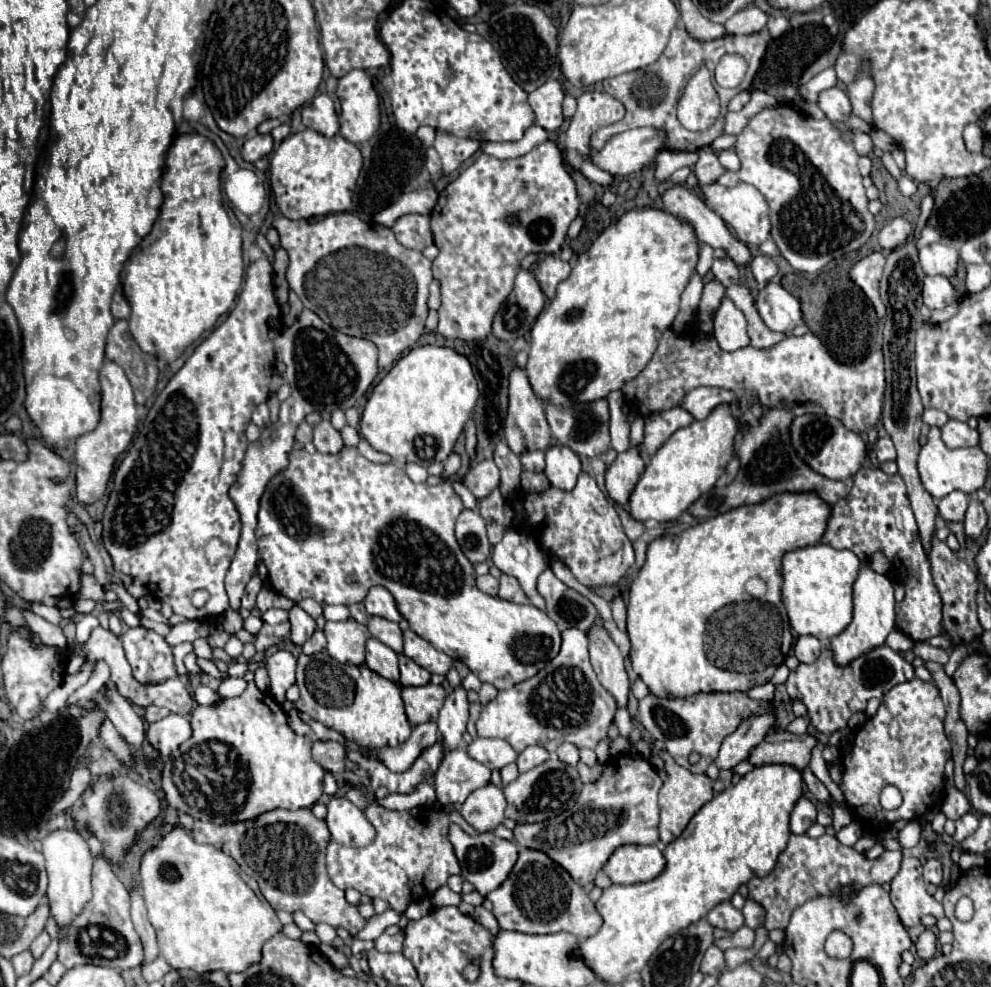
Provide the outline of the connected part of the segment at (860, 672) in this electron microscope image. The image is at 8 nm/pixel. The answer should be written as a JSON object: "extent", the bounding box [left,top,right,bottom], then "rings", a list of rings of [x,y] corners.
{"extent":[786,645,914,735],"rings":[[[882,645],[876,647],[860,657],[856,657],[852,663],[838,665],[834,661],[834,655],[828,647],[822,649],[820,657],[812,663],[800,663],[788,677],[786,689],[792,701],[802,701],[808,709],[808,719],[814,725],[814,729],[822,735],[832,735],[834,731],[846,727],[848,719],[866,709],[868,699],[882,697],[886,691],[890,691],[894,685],[914,679],[914,667],[894,649]]]}

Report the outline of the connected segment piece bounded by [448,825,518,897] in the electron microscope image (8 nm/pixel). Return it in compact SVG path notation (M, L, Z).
M450 825L448 829L448 841L452 843L452 849L456 853L456 859L460 861L462 867L462 877L474 885L474 889L480 895L488 895L492 889L498 889L502 881L508 877L510 869L514 867L518 859L518 847L514 841L506 841L496 837L494 833L478 833L478 835L468 835L464 833L458 825Z

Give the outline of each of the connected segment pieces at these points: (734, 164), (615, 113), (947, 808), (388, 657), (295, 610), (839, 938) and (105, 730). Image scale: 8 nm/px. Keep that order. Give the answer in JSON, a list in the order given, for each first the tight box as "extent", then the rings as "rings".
[{"extent":[718,149,740,171],"rings":[[[724,149],[724,151],[720,151],[720,153],[718,153],[718,157],[720,157],[720,163],[722,163],[722,167],[726,167],[726,169],[732,169],[732,171],[736,171],[736,169],[740,167],[738,155],[736,155],[732,149]]]},{"extent":[566,91,624,155],"rings":[[[584,91],[578,97],[578,109],[572,117],[570,129],[566,133],[566,147],[576,149],[580,155],[590,153],[590,135],[604,127],[620,121],[624,117],[624,105],[604,91]]]},{"extent":[942,787,970,819],"rings":[[[948,787],[946,791],[946,799],[944,799],[944,805],[942,805],[942,813],[948,817],[948,819],[960,819],[964,813],[970,811],[970,801],[966,797],[964,791],[956,789],[956,787]]]},{"extent":[366,637,398,681],"rings":[[[370,637],[366,643],[366,665],[378,675],[398,681],[398,655],[374,637]]]},{"extent":[290,605,316,645],"rings":[[[294,605],[290,609],[290,625],[292,625],[290,639],[296,645],[302,645],[316,631],[316,621],[300,605]]]},{"extent":[824,931,852,959],"rings":[[[832,931],[826,939],[826,945],[824,945],[826,953],[830,957],[836,957],[836,959],[844,959],[844,957],[850,957],[852,955],[852,939],[846,935],[846,933],[840,933],[840,931]]]},{"extent":[100,721,132,763],"rings":[[[104,721],[104,723],[102,723],[100,737],[102,737],[104,745],[106,745],[122,763],[130,763],[130,757],[132,757],[130,747],[120,739],[120,735],[116,733],[116,729],[114,729],[114,725],[112,725],[110,721]]]}]

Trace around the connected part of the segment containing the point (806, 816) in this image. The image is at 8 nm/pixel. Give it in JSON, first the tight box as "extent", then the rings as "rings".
{"extent":[790,797,816,835],"rings":[[[800,797],[790,813],[790,831],[796,835],[804,833],[816,821],[816,813],[816,805],[806,797]]]}

